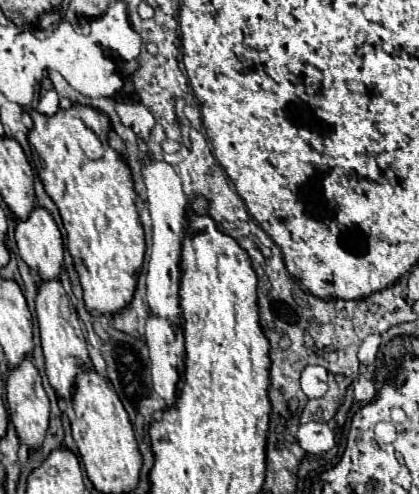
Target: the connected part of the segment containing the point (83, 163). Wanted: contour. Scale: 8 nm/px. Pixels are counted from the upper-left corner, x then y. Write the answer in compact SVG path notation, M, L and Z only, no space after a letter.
M71 104L69 108L57 110L53 116L41 114L39 110L29 110L29 116L33 120L33 130L29 130L27 138L31 144L33 164L45 192L59 208L63 228L67 230L67 248L75 260L77 272L83 274L79 280L83 286L85 308L91 314L115 314L131 302L135 292L135 268L143 266L145 254L145 238L135 206L137 194L133 188L131 168L121 152L113 150L109 142L101 142L101 138L93 132L91 126L111 126L103 112L91 106Z

